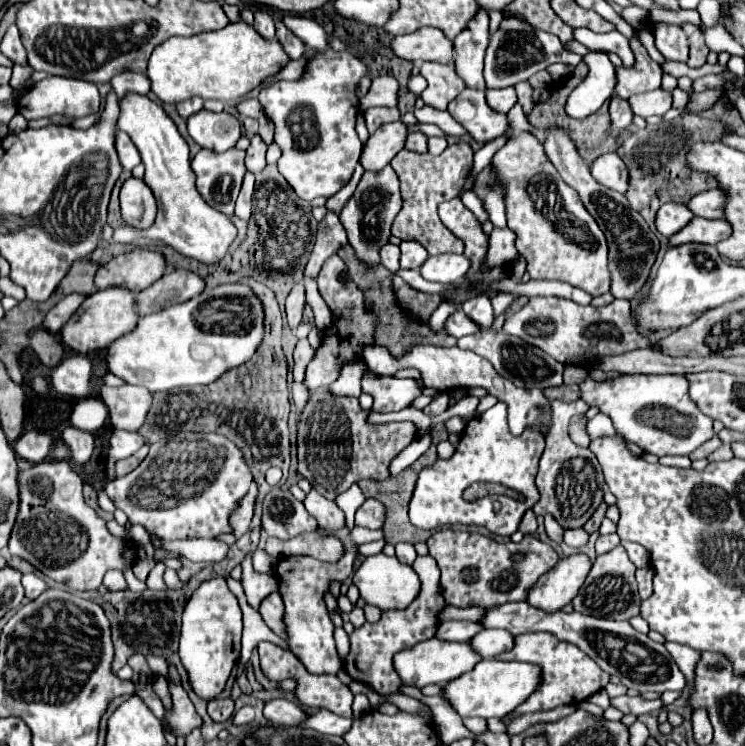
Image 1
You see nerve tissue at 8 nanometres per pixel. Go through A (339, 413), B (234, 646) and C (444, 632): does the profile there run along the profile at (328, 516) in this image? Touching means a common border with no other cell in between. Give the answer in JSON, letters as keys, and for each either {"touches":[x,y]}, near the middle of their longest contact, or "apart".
{"A":{"touches":[323,496]},"B":"apart","C":"apart"}

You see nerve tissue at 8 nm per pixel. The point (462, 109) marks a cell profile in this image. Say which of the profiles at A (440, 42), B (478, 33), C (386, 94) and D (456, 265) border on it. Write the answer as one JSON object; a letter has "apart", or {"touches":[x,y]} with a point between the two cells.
{"A":"apart","B":{"touches":[475,88]},"C":"apart","D":"apart"}

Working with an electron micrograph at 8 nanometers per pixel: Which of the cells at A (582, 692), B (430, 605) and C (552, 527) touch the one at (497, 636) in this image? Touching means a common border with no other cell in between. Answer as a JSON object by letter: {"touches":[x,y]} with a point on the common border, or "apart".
{"A":{"touches":[510,649]},"B":"apart","C":"apart"}

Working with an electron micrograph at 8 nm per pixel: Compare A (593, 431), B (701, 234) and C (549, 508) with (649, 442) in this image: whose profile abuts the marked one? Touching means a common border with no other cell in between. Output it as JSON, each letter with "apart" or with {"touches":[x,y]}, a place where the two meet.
{"A":{"touches":[611,421]},"B":"apart","C":{"touches":[585,402]}}

